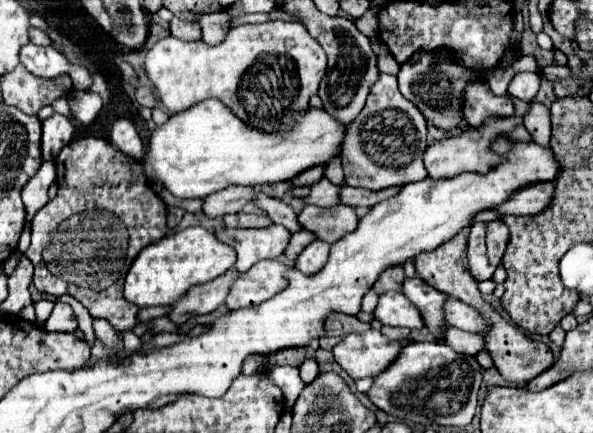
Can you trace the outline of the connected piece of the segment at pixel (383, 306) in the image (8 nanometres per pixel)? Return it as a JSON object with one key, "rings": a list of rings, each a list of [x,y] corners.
{"rings":[[[387,291],[379,297],[379,303],[375,307],[375,319],[383,325],[395,325],[395,327],[409,327],[409,329],[421,329],[423,319],[421,313],[405,299],[399,291]]]}

